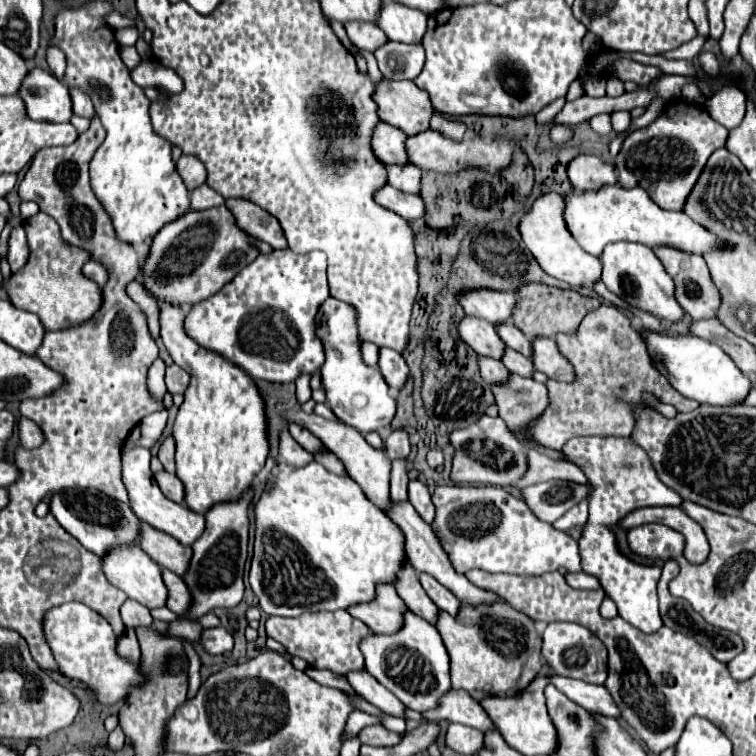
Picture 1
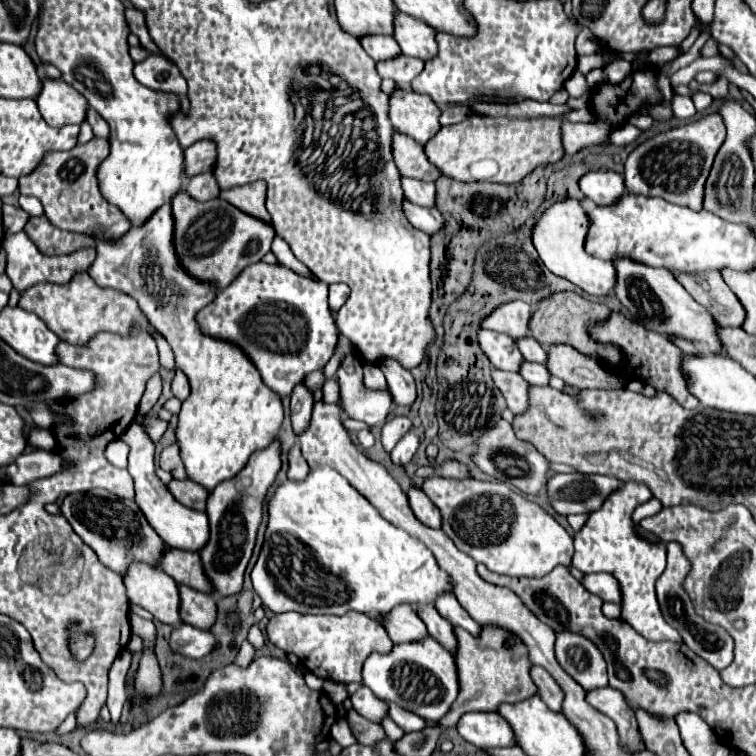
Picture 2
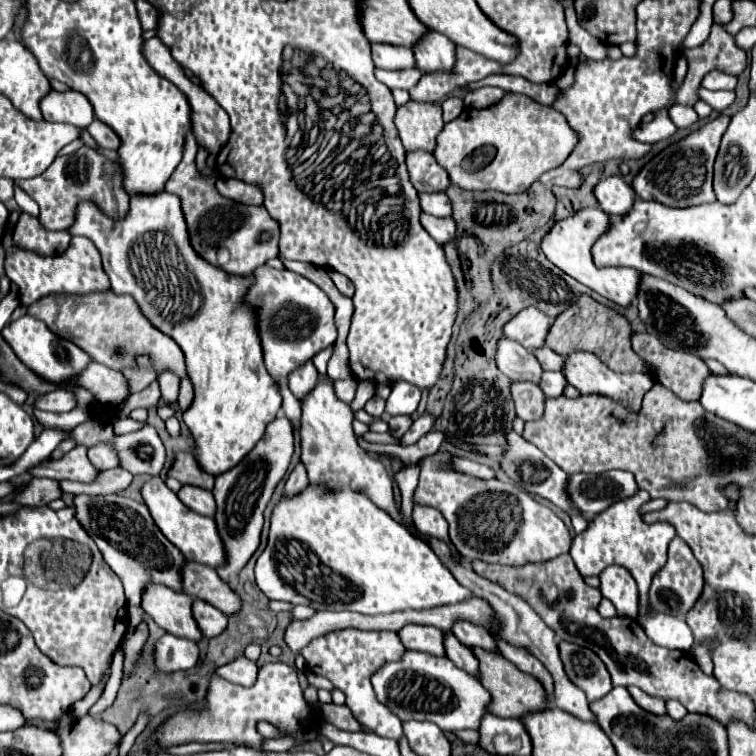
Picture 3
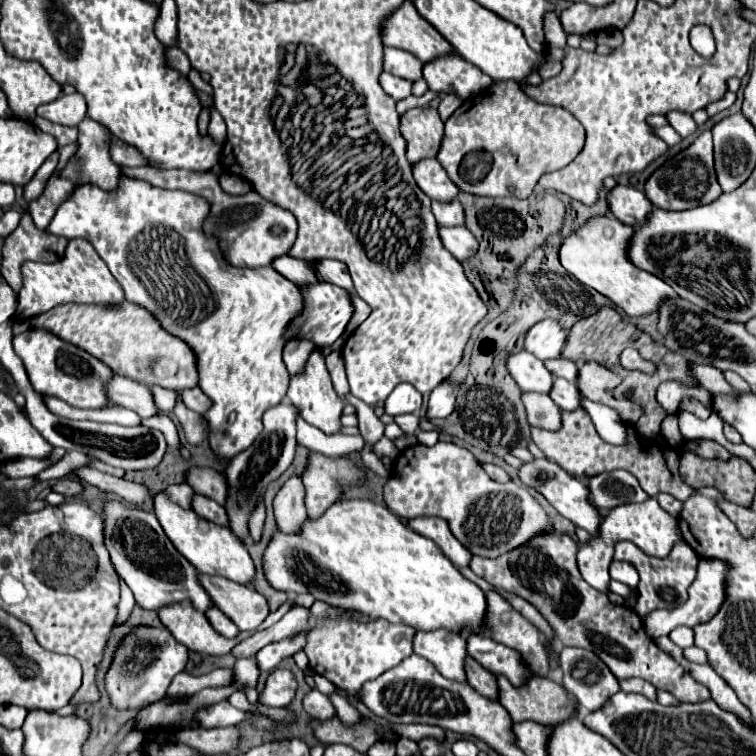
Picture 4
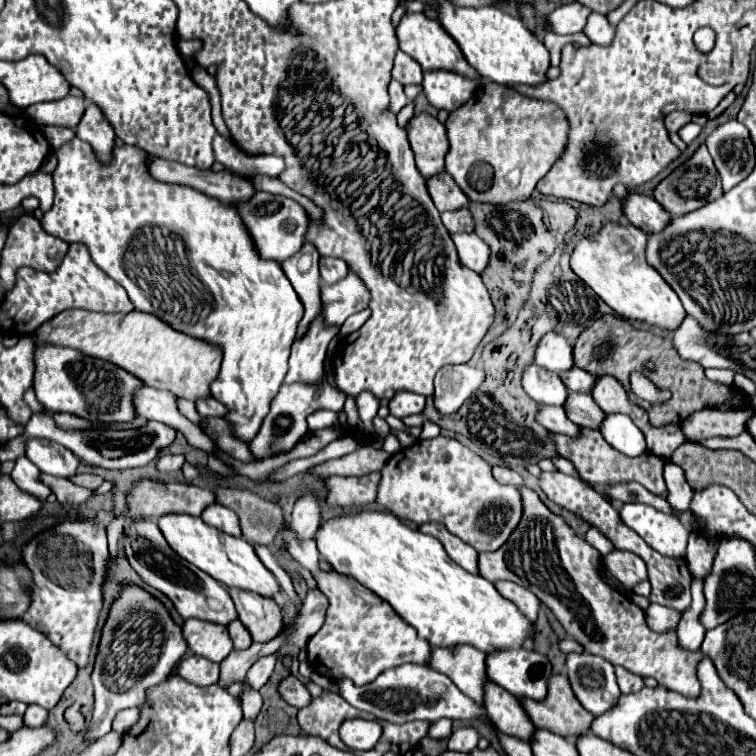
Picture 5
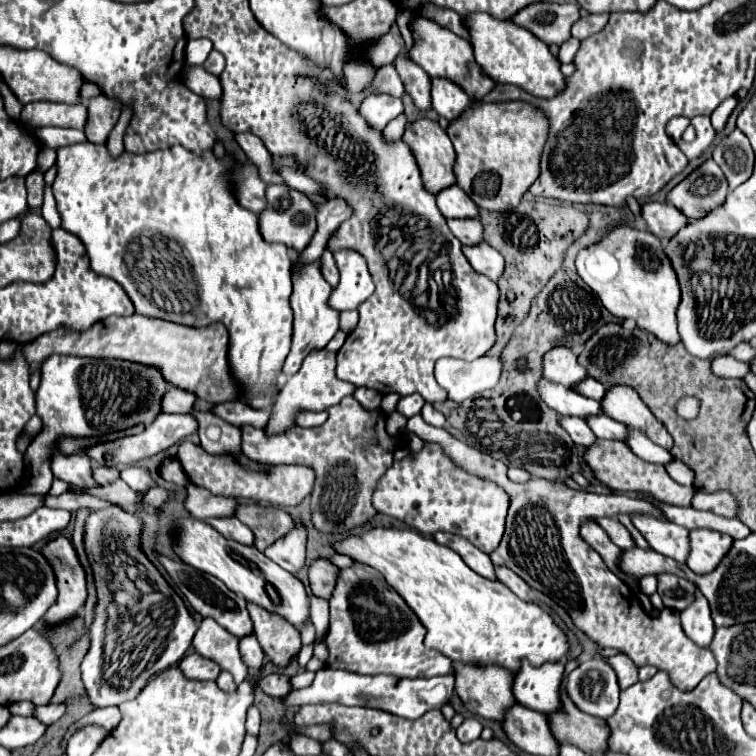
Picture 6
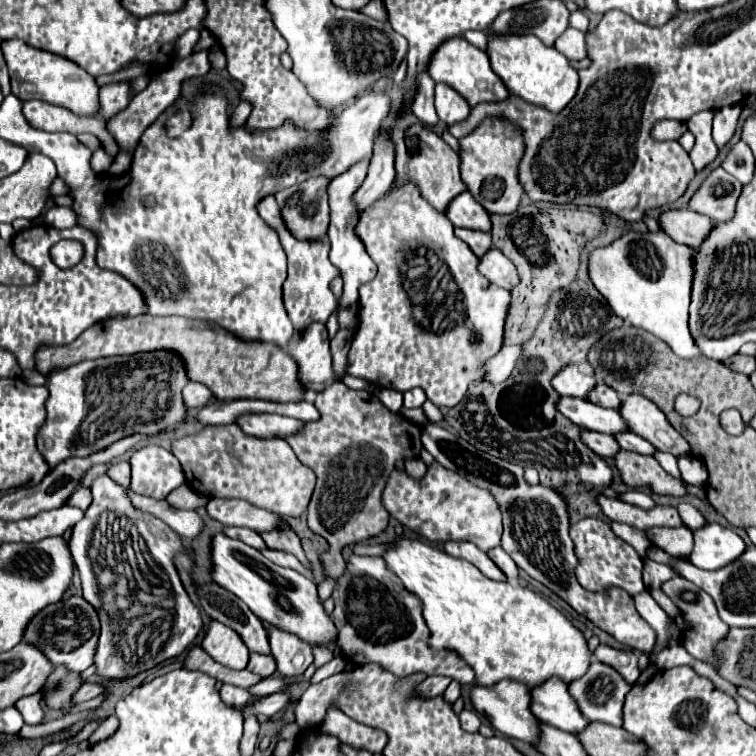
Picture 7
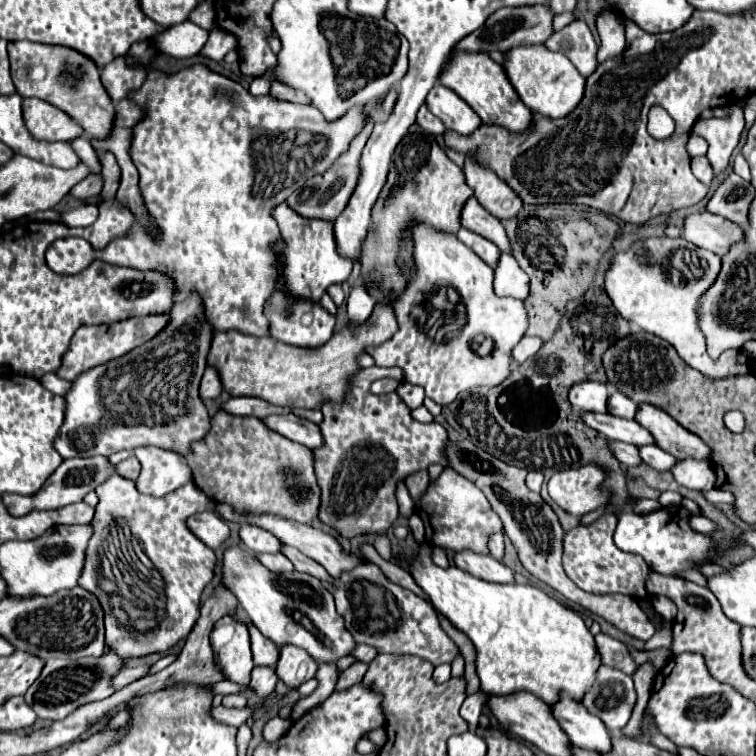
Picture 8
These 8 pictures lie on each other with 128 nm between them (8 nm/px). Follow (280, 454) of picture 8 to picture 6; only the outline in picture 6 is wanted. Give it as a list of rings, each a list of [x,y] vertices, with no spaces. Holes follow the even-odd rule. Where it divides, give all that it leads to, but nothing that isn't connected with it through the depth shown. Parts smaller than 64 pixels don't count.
[[[190,440],[180,442],[178,456],[182,462],[184,472],[188,474],[188,480],[196,486],[202,486],[210,490],[212,494],[220,496],[232,496],[232,498],[244,498],[252,502],[272,502],[274,506],[296,506],[300,504],[314,488],[314,470],[308,466],[274,466],[268,472],[248,472],[244,470],[234,456],[212,456],[204,452],[202,446],[192,444]]]

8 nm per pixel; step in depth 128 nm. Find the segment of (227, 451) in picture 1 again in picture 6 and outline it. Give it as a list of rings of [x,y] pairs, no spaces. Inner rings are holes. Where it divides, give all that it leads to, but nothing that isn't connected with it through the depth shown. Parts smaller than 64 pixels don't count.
[[[80,142],[80,144],[72,144],[72,146],[64,146],[58,150],[58,176],[52,184],[52,192],[56,198],[56,206],[60,212],[60,228],[64,228],[66,232],[78,236],[88,252],[90,258],[90,266],[94,272],[108,276],[112,280],[116,280],[126,294],[130,296],[130,300],[136,306],[136,312],[142,316],[152,316],[152,318],[162,318],[168,322],[176,322],[176,324],[184,324],[184,326],[210,326],[214,322],[222,322],[228,328],[230,334],[230,344],[228,344],[228,364],[230,364],[230,374],[234,378],[234,382],[238,382],[240,386],[240,400],[244,400],[250,408],[262,408],[262,410],[270,410],[270,406],[274,404],[274,396],[278,394],[278,378],[282,374],[282,366],[284,360],[288,356],[290,350],[290,338],[292,338],[292,320],[294,320],[294,312],[290,306],[290,294],[292,294],[292,280],[290,280],[290,254],[286,246],[280,244],[268,244],[264,242],[264,238],[260,238],[260,230],[258,230],[258,222],[256,222],[256,214],[250,210],[244,210],[236,198],[232,198],[230,186],[228,186],[228,166],[218,160],[212,152],[206,154],[204,158],[196,158],[196,154],[186,152],[182,146],[172,146],[166,150],[156,150],[152,152],[144,152],[144,154],[131,154],[124,151],[119,157],[110,156],[110,152],[106,152],[106,146],[100,144],[92,144],[92,142]],[[144,234],[156,234],[156,236],[166,236],[166,238],[142,238]],[[166,240],[176,242],[178,246],[166,246]],[[158,242],[162,242],[158,246]],[[160,248],[160,250],[158,250]],[[180,252],[180,254],[176,254]]]

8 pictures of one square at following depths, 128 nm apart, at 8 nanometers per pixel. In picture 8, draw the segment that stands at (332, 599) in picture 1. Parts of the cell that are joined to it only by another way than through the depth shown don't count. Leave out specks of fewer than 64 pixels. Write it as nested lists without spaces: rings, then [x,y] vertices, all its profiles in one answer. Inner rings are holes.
[[[428,544],[420,546],[420,552],[416,560],[410,564],[408,572],[412,574],[414,582],[428,594],[432,606],[436,612],[440,612],[444,618],[450,620],[450,624],[466,634],[470,642],[476,648],[476,672],[480,678],[480,690],[486,694],[514,694],[520,690],[532,692],[544,702],[552,704],[556,702],[560,692],[566,692],[570,698],[576,698],[578,702],[584,696],[584,690],[592,686],[596,670],[600,666],[600,654],[594,644],[594,636],[586,628],[584,620],[564,608],[554,598],[546,596],[542,590],[530,586],[530,584],[494,584],[484,582],[476,576],[472,576],[466,570],[460,570],[458,566],[440,568],[432,562],[432,548]]]

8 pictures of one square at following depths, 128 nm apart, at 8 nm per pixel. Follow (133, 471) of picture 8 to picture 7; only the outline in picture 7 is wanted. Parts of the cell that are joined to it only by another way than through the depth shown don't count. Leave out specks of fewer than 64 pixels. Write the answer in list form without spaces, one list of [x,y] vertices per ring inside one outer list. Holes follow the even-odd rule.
[[[116,462],[116,464],[110,464],[108,466],[108,470],[106,470],[106,474],[112,478],[112,480],[116,480],[116,484],[120,484],[120,486],[128,486],[128,474],[130,474],[130,466],[128,466],[128,462]]]

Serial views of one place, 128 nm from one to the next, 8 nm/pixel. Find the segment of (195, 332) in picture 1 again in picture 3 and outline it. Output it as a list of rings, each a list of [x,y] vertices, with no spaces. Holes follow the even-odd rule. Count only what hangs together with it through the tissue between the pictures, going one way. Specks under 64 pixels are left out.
[[[266,264],[252,272],[252,284],[244,296],[244,302],[256,308],[256,328],[264,352],[264,364],[268,374],[280,388],[282,412],[298,426],[300,402],[296,402],[296,398],[290,396],[288,376],[290,372],[312,360],[318,352],[334,344],[336,340],[334,306],[330,298],[316,284],[308,282],[304,276],[288,270],[274,270]]]

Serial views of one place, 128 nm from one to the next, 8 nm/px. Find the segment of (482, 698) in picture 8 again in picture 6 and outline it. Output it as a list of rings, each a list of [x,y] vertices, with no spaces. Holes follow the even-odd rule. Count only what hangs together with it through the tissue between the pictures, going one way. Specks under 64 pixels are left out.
[[[466,718],[458,730],[456,730],[456,736],[460,742],[474,742],[480,738],[480,732],[482,732],[482,724],[476,720],[476,718]]]

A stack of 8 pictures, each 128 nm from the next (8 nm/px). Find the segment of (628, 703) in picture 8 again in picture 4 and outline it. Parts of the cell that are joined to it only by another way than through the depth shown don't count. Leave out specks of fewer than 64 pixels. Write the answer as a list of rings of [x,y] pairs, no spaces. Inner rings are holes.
[[[562,648],[558,658],[564,670],[562,686],[576,696],[582,710],[598,710],[620,690],[610,668],[594,652],[584,648]]]

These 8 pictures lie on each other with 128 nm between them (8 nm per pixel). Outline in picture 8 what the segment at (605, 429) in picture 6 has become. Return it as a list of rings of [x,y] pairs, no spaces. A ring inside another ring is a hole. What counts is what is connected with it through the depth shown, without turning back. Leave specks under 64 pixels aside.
[[[654,444],[640,446],[638,452],[640,452],[640,458],[642,458],[646,464],[650,464],[652,468],[656,468],[656,470],[660,470],[660,472],[670,470],[670,468],[672,468],[672,462],[676,462],[668,452],[660,450],[660,448],[654,446]]]

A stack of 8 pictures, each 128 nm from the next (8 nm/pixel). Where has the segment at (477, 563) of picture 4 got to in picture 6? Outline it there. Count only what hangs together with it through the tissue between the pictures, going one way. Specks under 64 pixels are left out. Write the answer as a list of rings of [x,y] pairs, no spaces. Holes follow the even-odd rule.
[[[420,414],[412,416],[406,426],[410,432],[418,434],[424,442],[438,442],[444,450],[468,472],[484,476],[498,486],[504,486],[512,496],[506,532],[500,546],[490,554],[494,566],[506,566],[516,572],[530,588],[548,594],[558,606],[562,606],[574,626],[582,630],[600,648],[614,648],[620,654],[632,658],[632,662],[642,666],[654,666],[668,674],[670,682],[682,690],[694,690],[698,682],[716,670],[716,660],[708,648],[696,646],[684,634],[680,626],[680,616],[676,610],[664,608],[658,618],[650,618],[646,610],[638,604],[634,590],[622,582],[600,558],[600,554],[588,546],[580,536],[580,526],[584,520],[598,517],[617,517],[620,512],[634,514],[636,510],[648,510],[648,514],[658,514],[650,502],[632,498],[626,494],[598,496],[590,492],[576,492],[560,482],[548,482],[530,478],[524,484],[516,484],[506,478],[506,464],[486,456],[468,444],[450,436],[444,428],[428,426]]]

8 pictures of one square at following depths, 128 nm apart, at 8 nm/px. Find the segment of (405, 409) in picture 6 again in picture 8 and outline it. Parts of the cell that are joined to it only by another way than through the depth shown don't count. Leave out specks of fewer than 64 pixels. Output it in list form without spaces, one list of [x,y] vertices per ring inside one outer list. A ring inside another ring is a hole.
[[[400,382],[400,386],[396,388],[396,394],[400,394],[400,398],[408,408],[418,408],[424,402],[424,388],[412,386],[408,382]]]

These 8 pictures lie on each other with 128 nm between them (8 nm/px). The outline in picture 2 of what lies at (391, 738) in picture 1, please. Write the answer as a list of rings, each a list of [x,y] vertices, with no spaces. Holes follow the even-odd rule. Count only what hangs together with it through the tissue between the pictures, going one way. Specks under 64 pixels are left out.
[[[350,710],[350,712],[348,712],[348,722],[350,722],[350,728],[352,728],[354,736],[356,736],[358,742],[364,744],[364,746],[374,748],[378,742],[388,740],[388,738],[386,738],[386,732],[382,730],[382,726],[378,726],[376,722],[360,716],[356,710]]]

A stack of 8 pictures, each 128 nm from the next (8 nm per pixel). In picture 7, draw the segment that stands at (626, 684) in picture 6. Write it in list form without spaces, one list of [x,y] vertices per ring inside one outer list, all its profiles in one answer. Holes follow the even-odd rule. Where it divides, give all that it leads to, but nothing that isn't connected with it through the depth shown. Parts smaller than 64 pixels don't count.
[[[598,646],[594,656],[596,656],[596,660],[600,660],[600,662],[604,662],[608,666],[614,666],[628,684],[634,684],[638,680],[638,676],[640,676],[638,658],[632,652],[614,650],[610,646]]]

